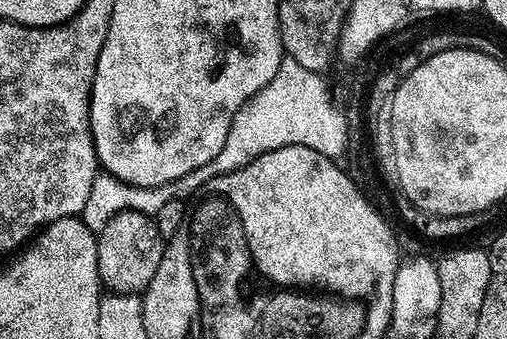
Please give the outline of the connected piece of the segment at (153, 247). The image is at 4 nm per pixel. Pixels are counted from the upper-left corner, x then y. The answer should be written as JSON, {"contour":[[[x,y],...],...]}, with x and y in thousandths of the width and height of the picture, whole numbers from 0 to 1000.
{"contour":[[[278,622],[229,631],[191,696],[195,817],[199,838],[227,867],[282,861],[310,802],[323,755],[325,708],[312,687],[306,649]]]}

